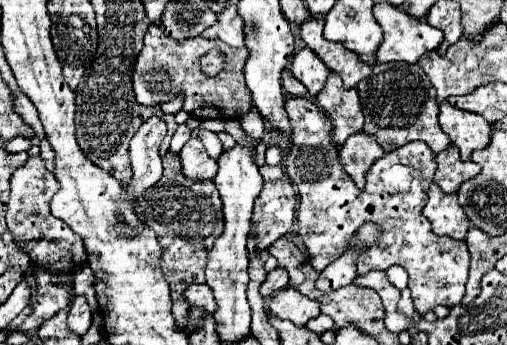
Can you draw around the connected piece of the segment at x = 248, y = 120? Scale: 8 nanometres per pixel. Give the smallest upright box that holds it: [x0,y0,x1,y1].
[242,110,264,142]

